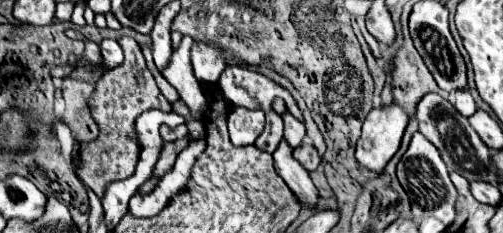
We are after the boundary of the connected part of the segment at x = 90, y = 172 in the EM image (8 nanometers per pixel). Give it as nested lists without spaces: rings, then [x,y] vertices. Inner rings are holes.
[[[122,36],[118,40],[124,50],[124,62],[106,72],[94,88],[94,94],[90,96],[90,110],[92,118],[100,128],[100,134],[96,138],[96,148],[92,150],[90,156],[84,158],[84,168],[78,172],[78,176],[94,190],[98,198],[104,196],[108,184],[116,180],[126,180],[134,174],[138,158],[140,158],[140,146],[136,142],[136,118],[146,112],[146,110],[162,110],[162,112],[172,112],[172,104],[160,94],[154,74],[148,70],[142,50],[138,42],[134,42],[128,36]]]

